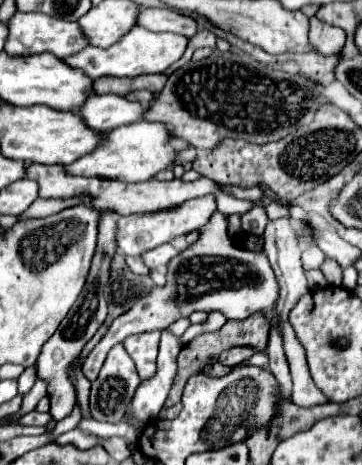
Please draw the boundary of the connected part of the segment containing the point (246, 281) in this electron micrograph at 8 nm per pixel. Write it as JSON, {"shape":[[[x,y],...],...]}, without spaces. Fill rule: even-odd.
{"shape":[[[216,211],[212,221],[200,229],[200,239],[186,247],[172,263],[168,265],[168,283],[164,287],[154,287],[148,297],[136,301],[136,305],[112,321],[106,335],[86,357],[82,371],[94,381],[106,361],[108,351],[122,343],[124,337],[144,331],[160,331],[180,317],[188,317],[192,311],[222,311],[228,319],[246,319],[248,315],[262,311],[270,323],[276,323],[274,305],[276,305],[276,277],[268,265],[264,253],[244,251],[232,237],[226,233],[226,215]]]}

